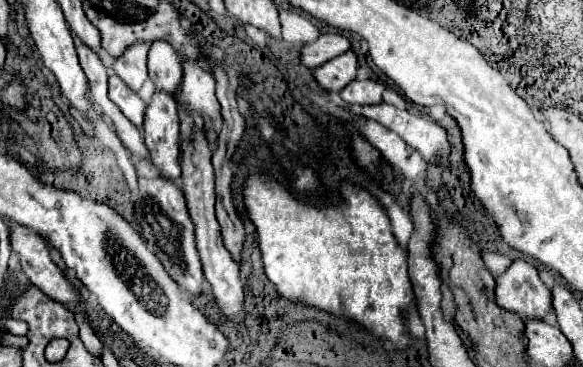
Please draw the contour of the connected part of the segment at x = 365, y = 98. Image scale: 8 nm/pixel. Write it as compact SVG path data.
M356 79L350 85L346 85L346 89L340 91L340 97L348 105L376 105L382 101L382 93L384 93L382 83L374 79L366 79L366 81Z

